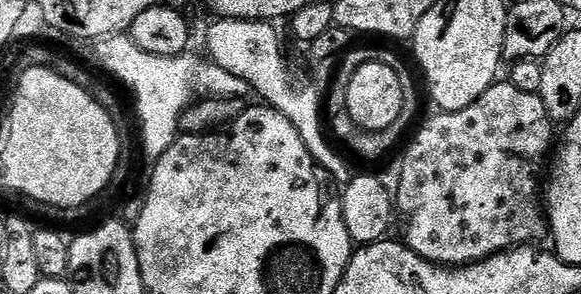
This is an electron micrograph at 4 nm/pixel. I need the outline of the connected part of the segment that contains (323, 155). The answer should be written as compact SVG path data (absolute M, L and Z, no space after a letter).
M220 18L213 22L215 23L208 29L205 37L208 58L226 69L227 73L248 84L250 90L262 98L262 102L282 112L298 129L318 166L324 168L336 184L348 183L351 171L348 171L344 161L329 145L323 133L319 93L315 86L294 75L280 47L279 35L274 29L276 26L268 20L254 19Z

